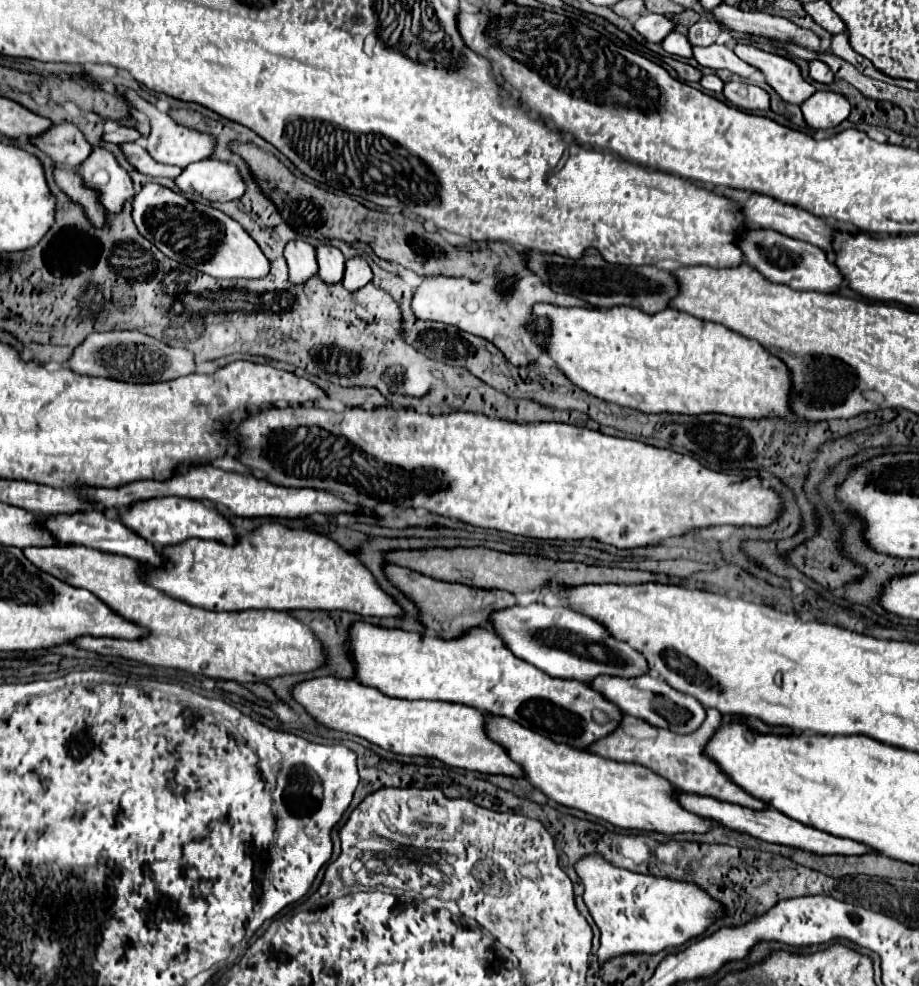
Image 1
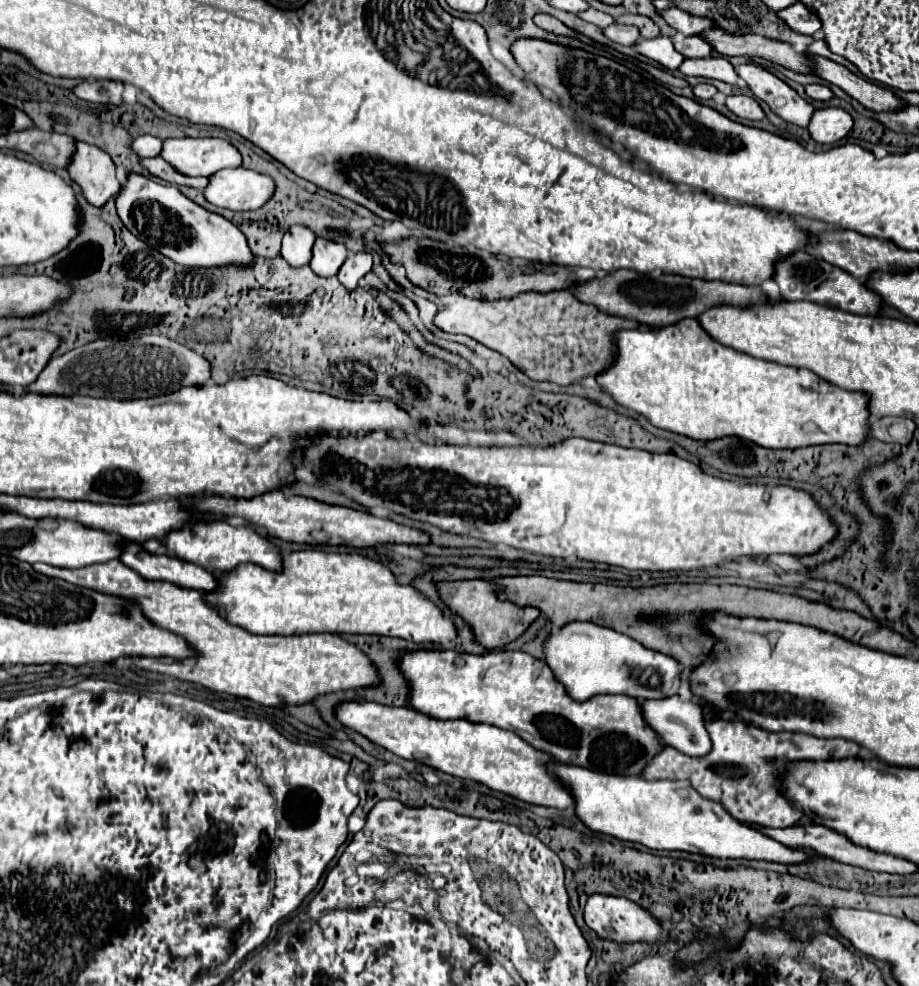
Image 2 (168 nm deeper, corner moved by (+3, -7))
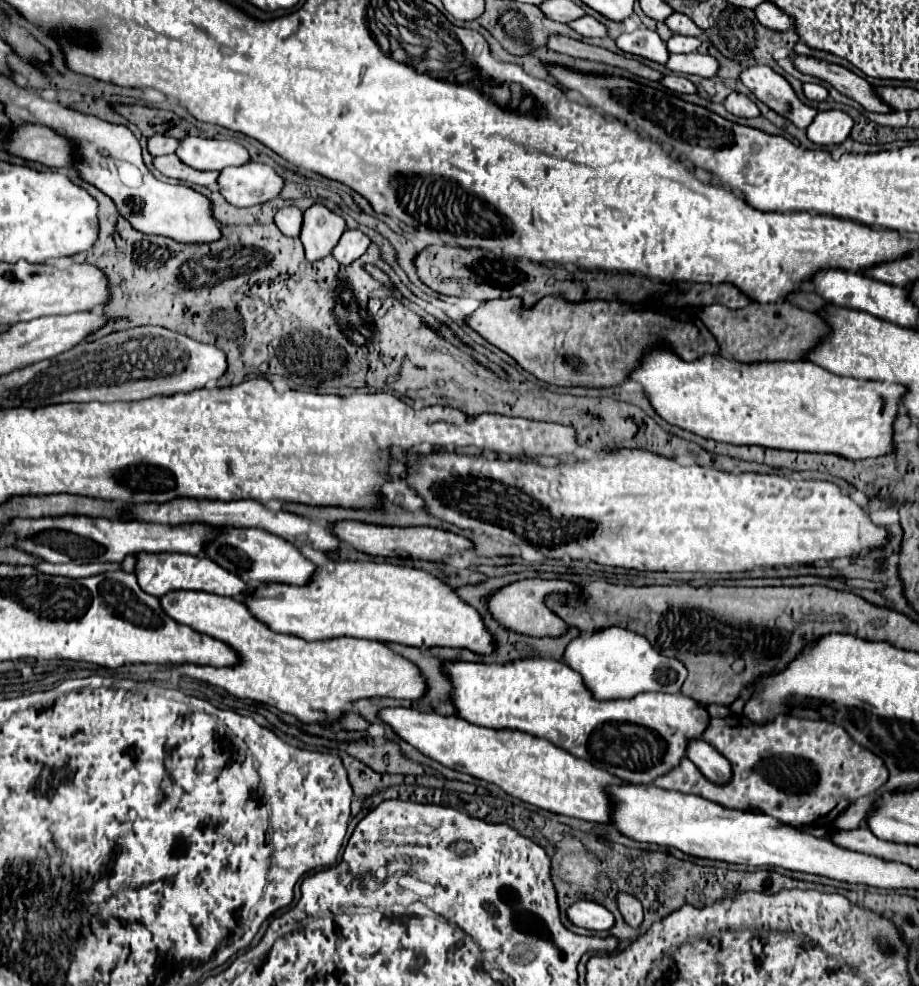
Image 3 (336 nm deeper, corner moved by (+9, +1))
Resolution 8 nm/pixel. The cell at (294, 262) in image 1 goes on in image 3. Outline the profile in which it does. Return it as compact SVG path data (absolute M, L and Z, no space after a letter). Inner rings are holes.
M284 207L276 213L274 223L286 237L298 237L302 229L302 211L298 207Z

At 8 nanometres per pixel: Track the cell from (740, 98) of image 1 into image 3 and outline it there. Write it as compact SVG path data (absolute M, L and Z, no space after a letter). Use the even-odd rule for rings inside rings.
M730 93L724 101L724 107L738 117L758 117L760 115L754 101L750 101L746 95L740 95L740 93Z

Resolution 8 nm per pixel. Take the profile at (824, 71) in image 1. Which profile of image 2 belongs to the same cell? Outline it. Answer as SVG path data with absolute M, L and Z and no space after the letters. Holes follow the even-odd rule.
M808 85L806 87L806 95L810 99L818 99L818 101L830 101L834 95L826 85Z

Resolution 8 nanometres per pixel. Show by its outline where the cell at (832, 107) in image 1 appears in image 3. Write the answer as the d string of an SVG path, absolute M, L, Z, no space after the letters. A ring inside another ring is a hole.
M830 109L830 111L818 113L806 131L808 131L808 139L814 143L834 145L834 143L842 143L848 137L852 125L854 121L848 113Z

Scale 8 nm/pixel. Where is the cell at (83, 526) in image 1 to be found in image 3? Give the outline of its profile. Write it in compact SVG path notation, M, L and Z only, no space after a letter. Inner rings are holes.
M138 553L136 555L136 577L138 577L138 585L154 595L154 597L162 597L168 591L176 591L176 589L190 589L190 591L208 591L214 595L226 595L226 597L236 597L242 593L250 593L252 587L246 585L244 581L240 581L238 577L234 577L234 573L222 569L220 565L214 565L214 561L210 561L208 557L202 555L184 555L184 553Z

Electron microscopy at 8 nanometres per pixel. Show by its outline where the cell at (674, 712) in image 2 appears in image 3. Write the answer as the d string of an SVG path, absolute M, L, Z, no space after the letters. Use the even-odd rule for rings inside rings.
M704 739L688 741L686 757L714 783L730 781L730 763Z

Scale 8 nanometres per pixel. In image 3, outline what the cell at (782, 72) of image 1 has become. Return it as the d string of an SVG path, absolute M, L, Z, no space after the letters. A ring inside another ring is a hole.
M752 65L740 73L740 81L778 115L790 119L796 127L806 129L816 117L816 109L804 105L790 83L766 65Z

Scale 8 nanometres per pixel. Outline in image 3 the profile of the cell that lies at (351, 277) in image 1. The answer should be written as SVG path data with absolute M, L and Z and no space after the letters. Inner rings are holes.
M354 229L354 231L344 231L344 235L340 237L338 245L332 251L332 257L340 263L340 265L350 265L354 263L358 257L362 257L366 253L366 249L370 247L370 239Z

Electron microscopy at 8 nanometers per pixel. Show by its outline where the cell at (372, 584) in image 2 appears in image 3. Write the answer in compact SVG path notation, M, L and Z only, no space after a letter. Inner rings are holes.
M334 561L334 571L326 567L316 567L314 575L306 585L260 585L252 593L240 595L240 599L248 605L250 613L270 625L272 631L296 635L306 641L316 639L332 639L332 637L358 637L358 639L376 639L382 643L402 643L410 647L464 647L474 653L490 653L492 637L486 631L478 611L466 605L452 587L438 581L434 575L400 567L390 563L374 563L374 561Z

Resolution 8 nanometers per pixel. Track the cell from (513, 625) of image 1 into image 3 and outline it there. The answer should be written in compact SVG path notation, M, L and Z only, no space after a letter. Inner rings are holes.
M622 627L574 637L564 649L564 663L582 675L584 685L596 699L630 699L644 691L678 693L686 679L686 667L678 659L662 657L646 637Z

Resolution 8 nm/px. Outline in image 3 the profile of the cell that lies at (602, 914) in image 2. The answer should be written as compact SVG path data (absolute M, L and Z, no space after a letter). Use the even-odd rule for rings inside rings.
M576 901L568 909L568 917L572 923L592 931L608 931L616 923L610 909L606 909L596 901Z

